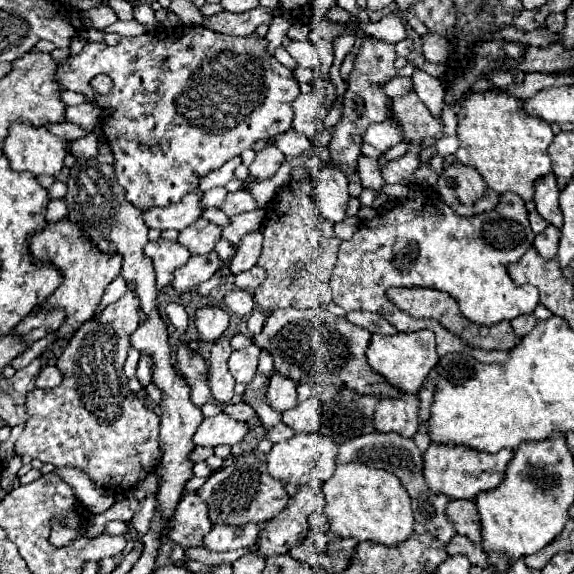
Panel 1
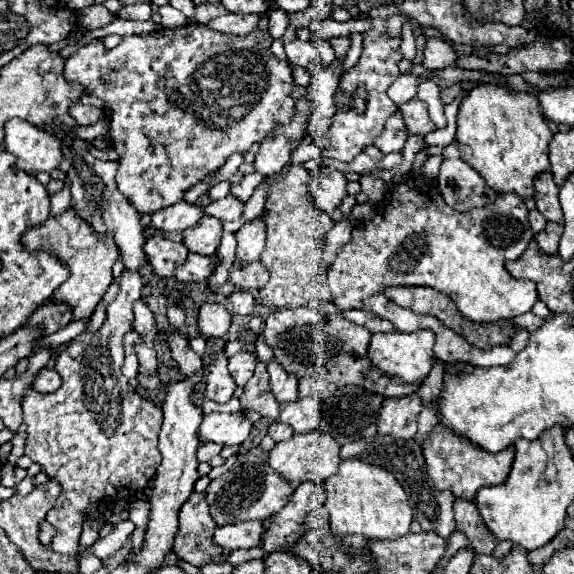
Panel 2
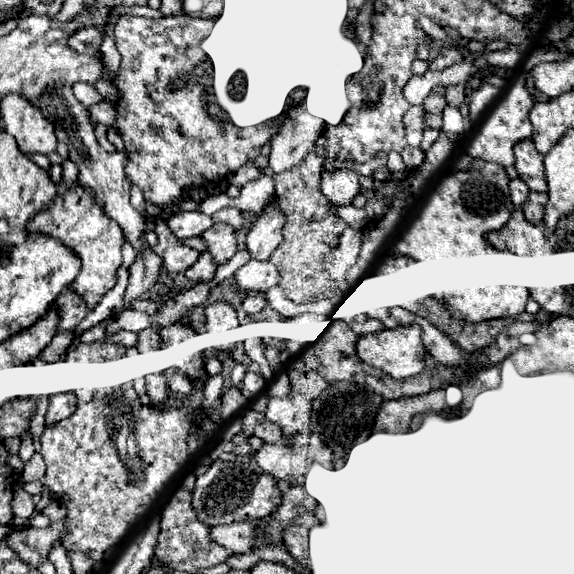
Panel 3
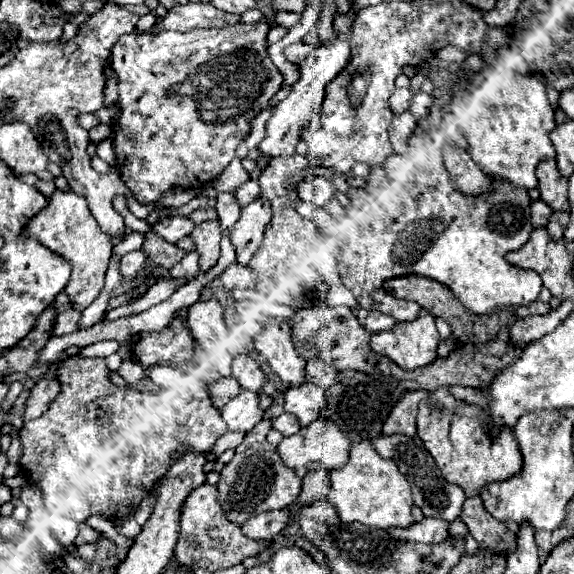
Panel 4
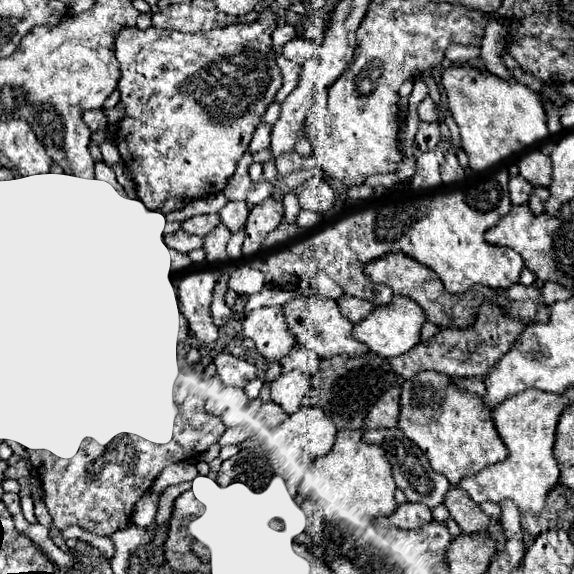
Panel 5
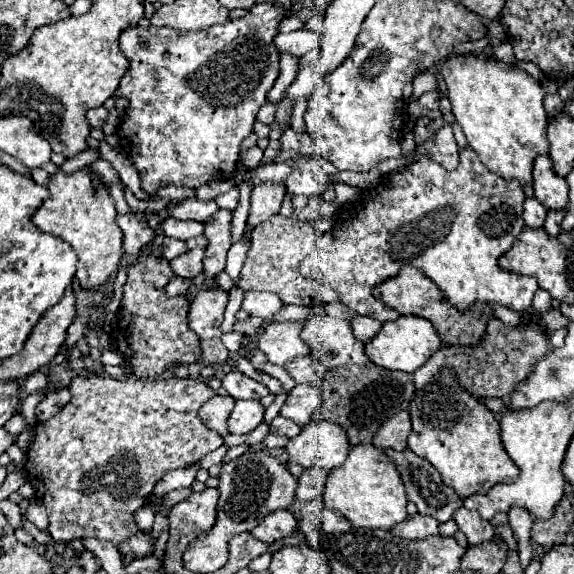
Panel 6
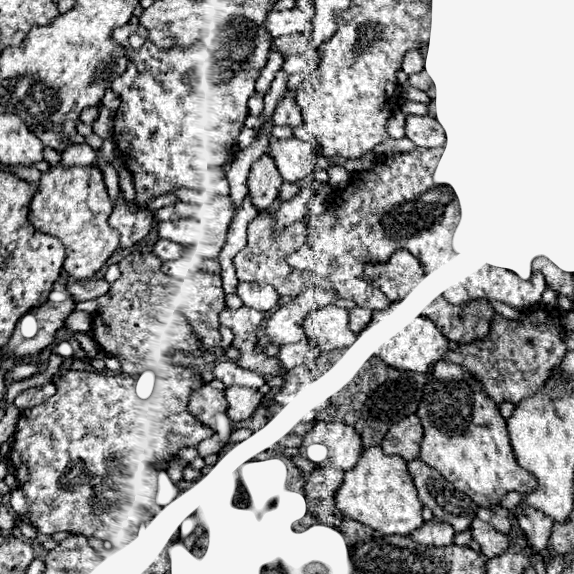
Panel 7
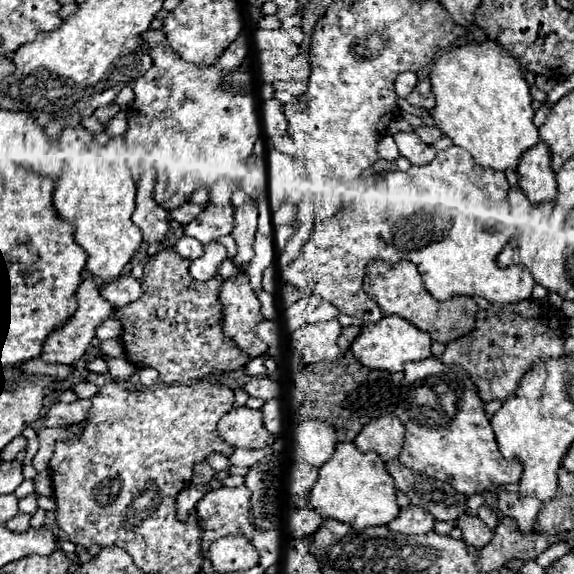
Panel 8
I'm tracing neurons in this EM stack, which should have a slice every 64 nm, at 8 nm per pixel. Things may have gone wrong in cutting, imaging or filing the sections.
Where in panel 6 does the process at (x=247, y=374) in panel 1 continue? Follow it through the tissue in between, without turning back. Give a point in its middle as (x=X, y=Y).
(x=238, y=386)

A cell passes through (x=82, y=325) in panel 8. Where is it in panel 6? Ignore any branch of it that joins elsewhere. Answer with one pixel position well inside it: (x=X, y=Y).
(x=47, y=340)

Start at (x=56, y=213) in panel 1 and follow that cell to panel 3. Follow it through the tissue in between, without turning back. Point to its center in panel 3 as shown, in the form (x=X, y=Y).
(x=70, y=170)

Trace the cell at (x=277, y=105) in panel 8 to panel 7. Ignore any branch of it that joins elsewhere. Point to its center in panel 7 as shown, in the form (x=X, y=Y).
(x=288, y=112)

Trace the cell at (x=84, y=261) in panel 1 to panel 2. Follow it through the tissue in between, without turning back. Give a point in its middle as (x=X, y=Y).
(x=90, y=257)

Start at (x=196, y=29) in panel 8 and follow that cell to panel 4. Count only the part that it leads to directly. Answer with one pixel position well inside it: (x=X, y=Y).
(x=191, y=16)

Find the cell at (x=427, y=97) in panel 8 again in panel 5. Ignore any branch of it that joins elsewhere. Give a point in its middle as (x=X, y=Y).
(x=428, y=110)

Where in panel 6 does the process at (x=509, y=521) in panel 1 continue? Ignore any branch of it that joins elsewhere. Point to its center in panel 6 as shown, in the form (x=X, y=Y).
(x=537, y=438)

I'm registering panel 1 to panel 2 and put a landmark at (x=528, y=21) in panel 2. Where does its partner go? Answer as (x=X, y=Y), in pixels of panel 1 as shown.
(x=528, y=21)

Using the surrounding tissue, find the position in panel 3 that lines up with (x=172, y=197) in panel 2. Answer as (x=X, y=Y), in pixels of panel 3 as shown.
(x=181, y=200)

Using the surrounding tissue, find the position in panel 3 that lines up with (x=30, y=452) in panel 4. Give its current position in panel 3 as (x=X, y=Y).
(x=51, y=471)

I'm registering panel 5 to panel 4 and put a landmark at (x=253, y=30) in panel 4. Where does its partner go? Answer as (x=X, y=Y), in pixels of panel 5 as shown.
(x=257, y=32)

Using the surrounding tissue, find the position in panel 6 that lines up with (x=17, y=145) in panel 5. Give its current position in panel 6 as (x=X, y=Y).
(x=19, y=140)

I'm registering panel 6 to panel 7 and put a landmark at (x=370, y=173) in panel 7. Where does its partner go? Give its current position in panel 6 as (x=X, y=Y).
(x=378, y=190)

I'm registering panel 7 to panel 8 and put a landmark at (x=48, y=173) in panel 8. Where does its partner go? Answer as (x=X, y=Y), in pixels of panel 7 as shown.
(x=26, y=176)

